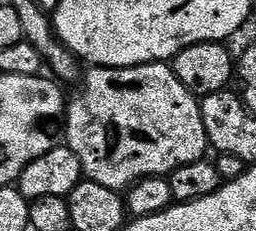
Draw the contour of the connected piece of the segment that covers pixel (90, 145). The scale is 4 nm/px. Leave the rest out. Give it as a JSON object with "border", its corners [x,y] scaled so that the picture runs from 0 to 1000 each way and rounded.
{"border":[[[582,268],[570,286],[363,286],[324,320],[332,394],[266,446],[246,515],[246,597],[309,675],[328,766],[461,831],[551,771],[625,771],[684,727],[805,680],[820,645],[809,554],[793,554],[785,450],[684,329],[672,281]]]}

